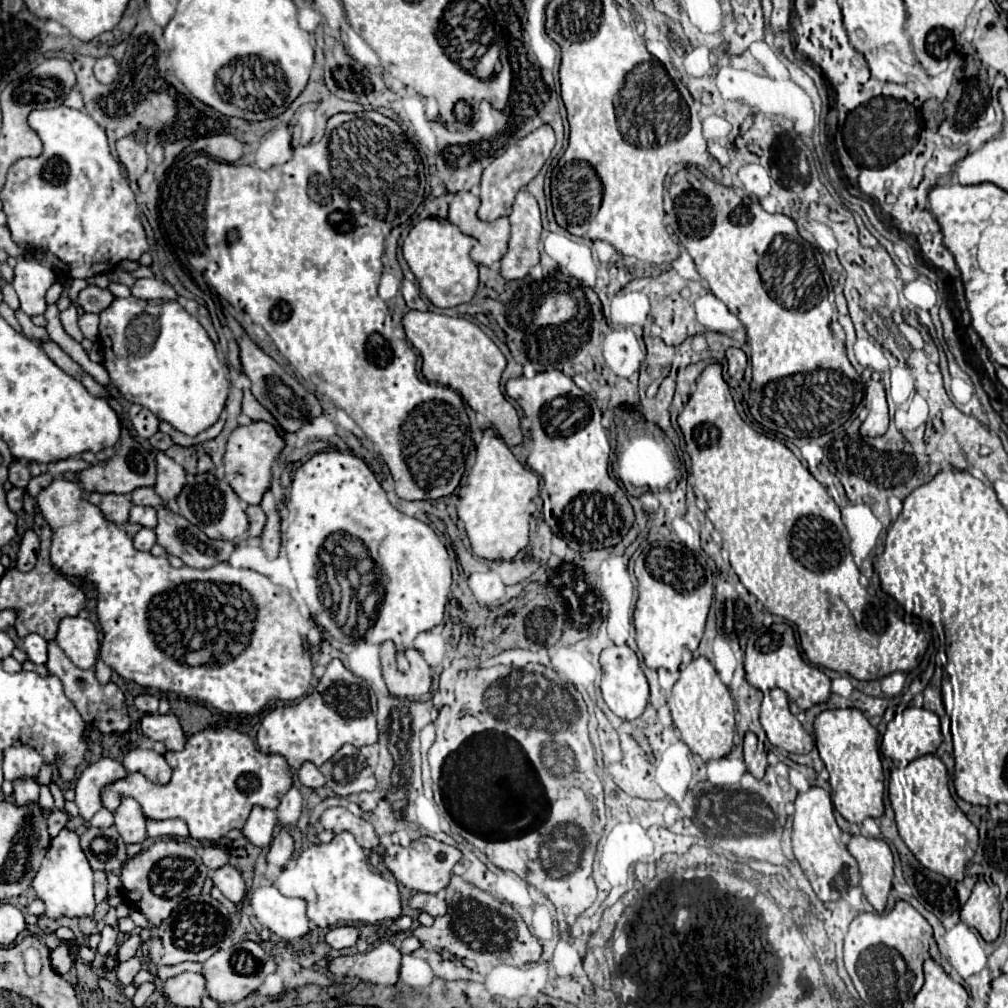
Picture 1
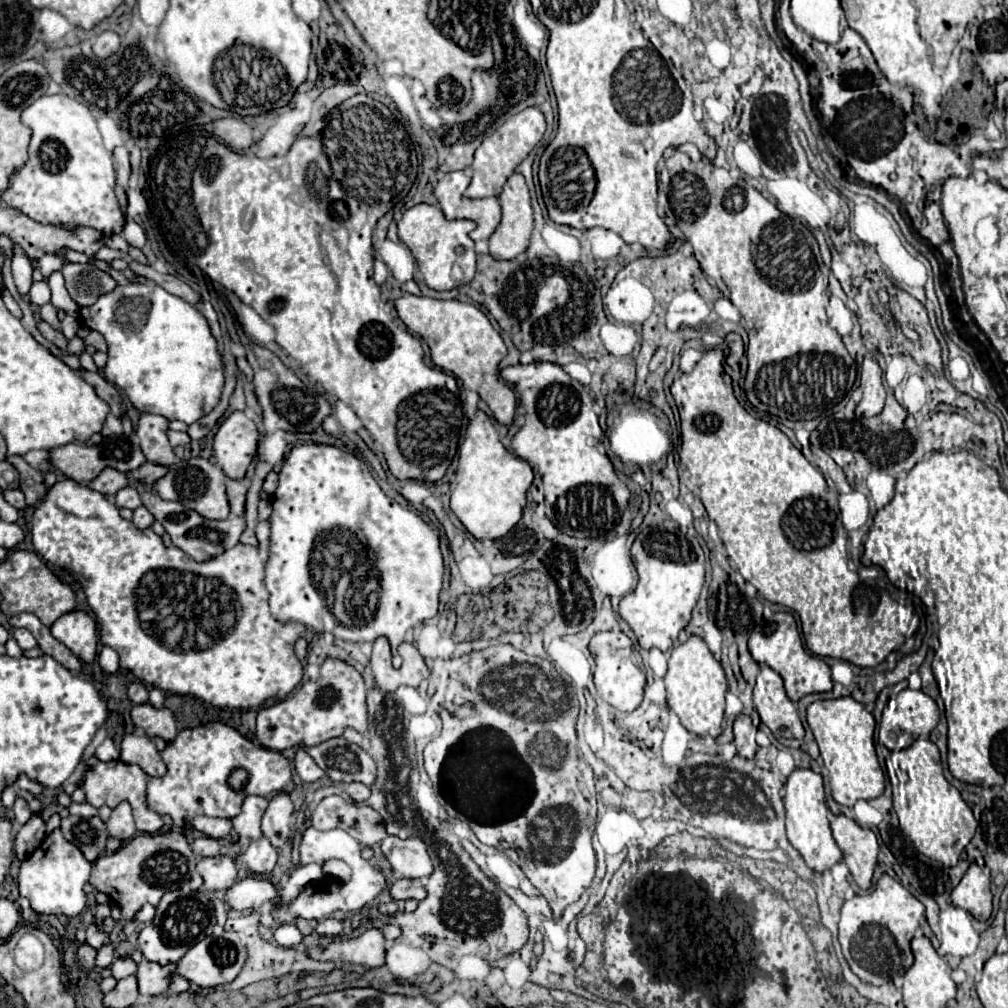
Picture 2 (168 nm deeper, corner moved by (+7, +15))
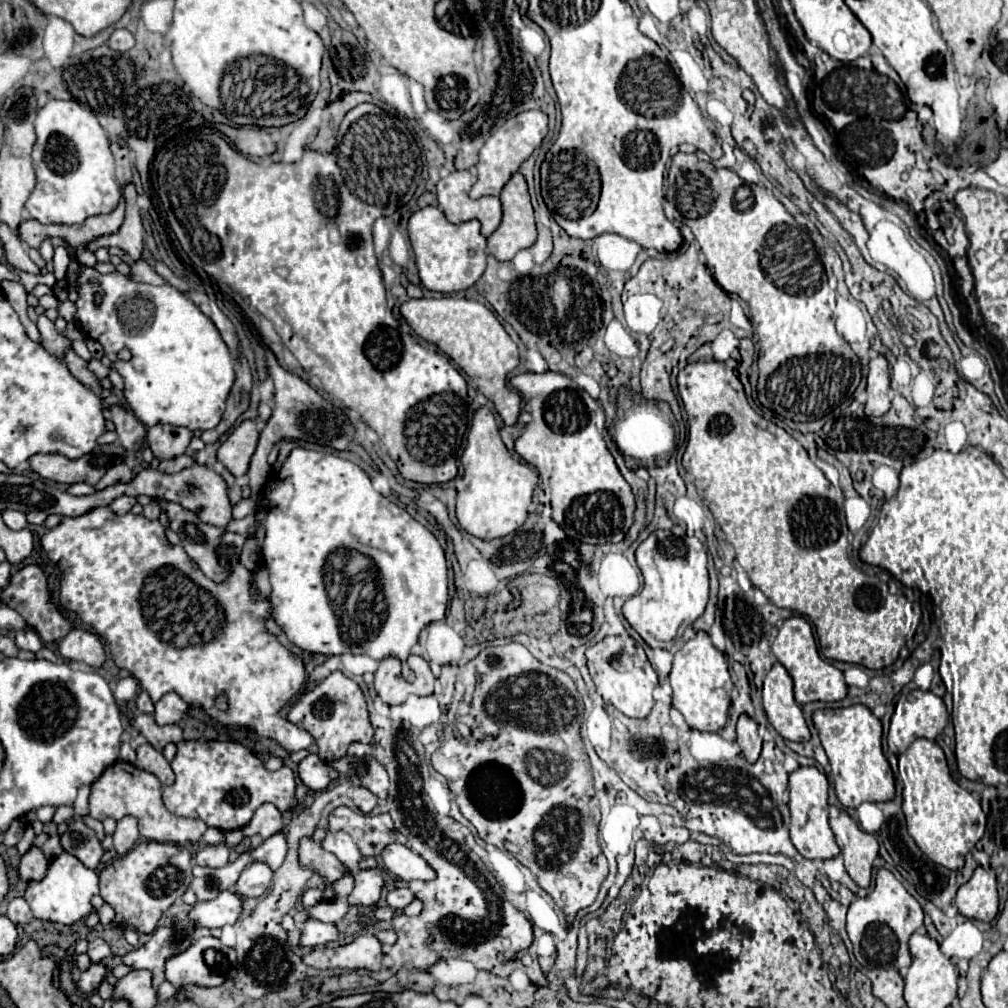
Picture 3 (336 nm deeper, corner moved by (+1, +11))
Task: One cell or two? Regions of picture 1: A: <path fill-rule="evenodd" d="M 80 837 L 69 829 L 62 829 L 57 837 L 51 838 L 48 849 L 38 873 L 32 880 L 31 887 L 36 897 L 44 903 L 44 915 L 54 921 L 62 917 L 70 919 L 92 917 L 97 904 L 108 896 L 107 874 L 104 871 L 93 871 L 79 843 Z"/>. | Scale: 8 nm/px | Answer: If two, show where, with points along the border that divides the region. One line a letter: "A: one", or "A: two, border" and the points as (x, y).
A: two, border (95, 871), (93, 873), (92, 893), (96, 904)

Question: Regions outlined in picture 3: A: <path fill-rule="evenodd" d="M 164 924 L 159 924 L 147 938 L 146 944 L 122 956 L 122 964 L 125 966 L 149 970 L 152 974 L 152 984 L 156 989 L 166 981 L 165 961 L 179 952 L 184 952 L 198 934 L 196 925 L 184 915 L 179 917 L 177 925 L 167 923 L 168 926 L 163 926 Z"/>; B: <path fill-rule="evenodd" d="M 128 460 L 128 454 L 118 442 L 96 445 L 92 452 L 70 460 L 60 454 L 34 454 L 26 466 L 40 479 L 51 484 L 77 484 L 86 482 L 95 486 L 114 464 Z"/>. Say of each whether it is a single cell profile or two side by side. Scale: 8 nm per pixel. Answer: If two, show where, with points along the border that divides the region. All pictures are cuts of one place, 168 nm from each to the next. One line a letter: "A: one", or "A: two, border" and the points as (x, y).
A: one
B: one

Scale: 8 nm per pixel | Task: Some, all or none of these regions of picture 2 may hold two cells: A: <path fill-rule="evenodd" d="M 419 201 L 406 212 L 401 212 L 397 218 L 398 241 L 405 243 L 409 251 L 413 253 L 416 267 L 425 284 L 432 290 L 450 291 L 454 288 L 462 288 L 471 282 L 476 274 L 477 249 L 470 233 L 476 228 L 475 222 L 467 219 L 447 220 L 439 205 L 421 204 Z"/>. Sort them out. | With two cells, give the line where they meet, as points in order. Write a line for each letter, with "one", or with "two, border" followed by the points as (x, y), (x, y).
A: one

